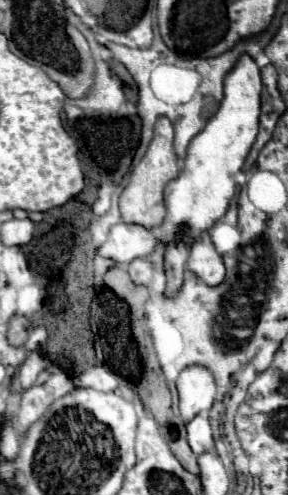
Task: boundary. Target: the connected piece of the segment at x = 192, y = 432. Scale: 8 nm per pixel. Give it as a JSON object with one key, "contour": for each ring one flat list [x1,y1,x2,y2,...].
{"contour":[[207,414,197,416,195,420,191,420,191,424,187,424,187,440,191,450,199,456,205,452,215,452,215,444,213,444,213,434,211,434,211,426,207,420]]}

